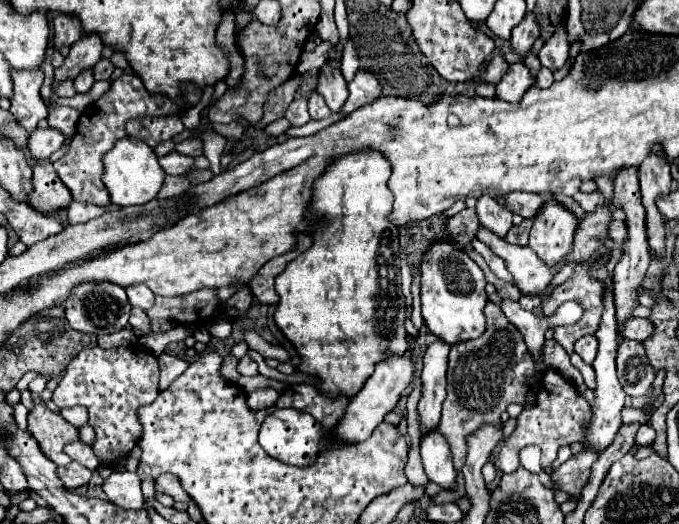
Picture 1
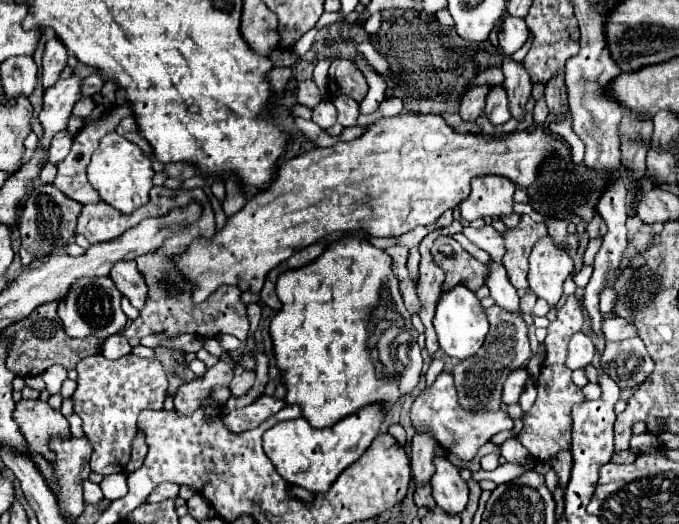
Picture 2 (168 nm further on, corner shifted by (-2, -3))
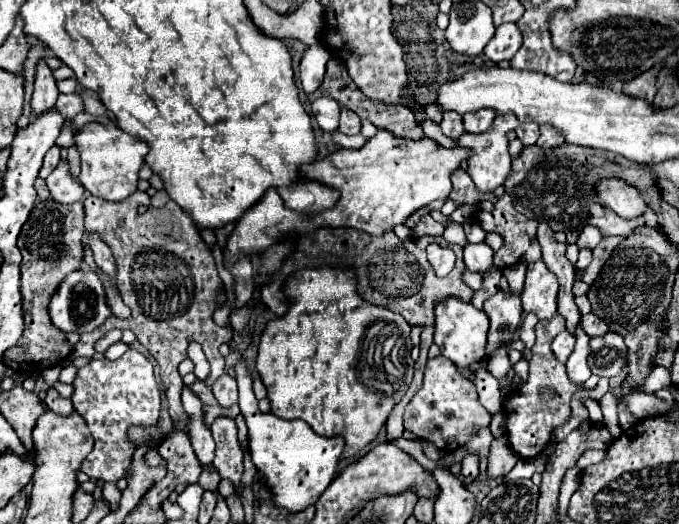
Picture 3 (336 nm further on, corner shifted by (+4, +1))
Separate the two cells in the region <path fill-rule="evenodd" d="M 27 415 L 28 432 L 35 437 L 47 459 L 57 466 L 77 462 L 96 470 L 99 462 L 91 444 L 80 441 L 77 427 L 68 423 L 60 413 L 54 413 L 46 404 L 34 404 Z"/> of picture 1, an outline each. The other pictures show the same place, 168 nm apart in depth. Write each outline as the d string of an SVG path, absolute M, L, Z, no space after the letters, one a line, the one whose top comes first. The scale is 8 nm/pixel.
M34 404L27 415L28 432L35 437L42 454L57 466L72 462L64 453L64 446L79 440L77 427L68 423L60 413L51 411L46 404Z
M80 440L73 441L73 443L68 443L64 446L64 453L72 459L72 462L80 463L80 465L91 470L96 470L99 465L91 444L84 443Z

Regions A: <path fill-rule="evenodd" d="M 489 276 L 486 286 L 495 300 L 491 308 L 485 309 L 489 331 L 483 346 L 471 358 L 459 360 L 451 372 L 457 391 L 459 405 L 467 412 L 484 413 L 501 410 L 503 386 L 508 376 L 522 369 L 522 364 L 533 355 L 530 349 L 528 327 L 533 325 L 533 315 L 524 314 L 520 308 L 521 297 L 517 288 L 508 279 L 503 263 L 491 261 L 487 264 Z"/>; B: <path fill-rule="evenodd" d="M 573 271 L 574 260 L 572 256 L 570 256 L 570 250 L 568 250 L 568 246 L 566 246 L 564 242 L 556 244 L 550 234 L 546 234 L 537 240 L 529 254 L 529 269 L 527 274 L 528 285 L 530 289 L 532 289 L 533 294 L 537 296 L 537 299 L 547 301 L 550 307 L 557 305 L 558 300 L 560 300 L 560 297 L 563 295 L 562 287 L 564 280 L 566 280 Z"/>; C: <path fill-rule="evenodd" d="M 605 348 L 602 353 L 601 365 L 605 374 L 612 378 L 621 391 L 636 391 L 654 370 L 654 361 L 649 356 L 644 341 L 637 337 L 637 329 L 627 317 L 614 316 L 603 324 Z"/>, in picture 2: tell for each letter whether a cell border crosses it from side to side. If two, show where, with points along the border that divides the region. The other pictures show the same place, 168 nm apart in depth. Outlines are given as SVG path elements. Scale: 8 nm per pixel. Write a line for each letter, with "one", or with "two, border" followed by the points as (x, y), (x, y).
A: two, border (495, 302), (499, 307), (511, 313), (517, 313), (528, 326)
B: one
C: two, border (636, 337), (621, 339), (606, 341)

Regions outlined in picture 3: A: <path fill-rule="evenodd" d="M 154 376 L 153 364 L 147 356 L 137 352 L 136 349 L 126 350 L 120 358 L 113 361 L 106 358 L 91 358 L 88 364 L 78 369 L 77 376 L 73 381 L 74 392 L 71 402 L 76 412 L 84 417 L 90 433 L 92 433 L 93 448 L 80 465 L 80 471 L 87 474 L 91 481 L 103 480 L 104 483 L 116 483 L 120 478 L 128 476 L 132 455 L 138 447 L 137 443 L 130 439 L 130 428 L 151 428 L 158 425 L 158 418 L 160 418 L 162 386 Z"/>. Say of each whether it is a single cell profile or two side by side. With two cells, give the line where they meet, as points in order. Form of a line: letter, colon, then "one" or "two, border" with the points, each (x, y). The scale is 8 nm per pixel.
A: one

